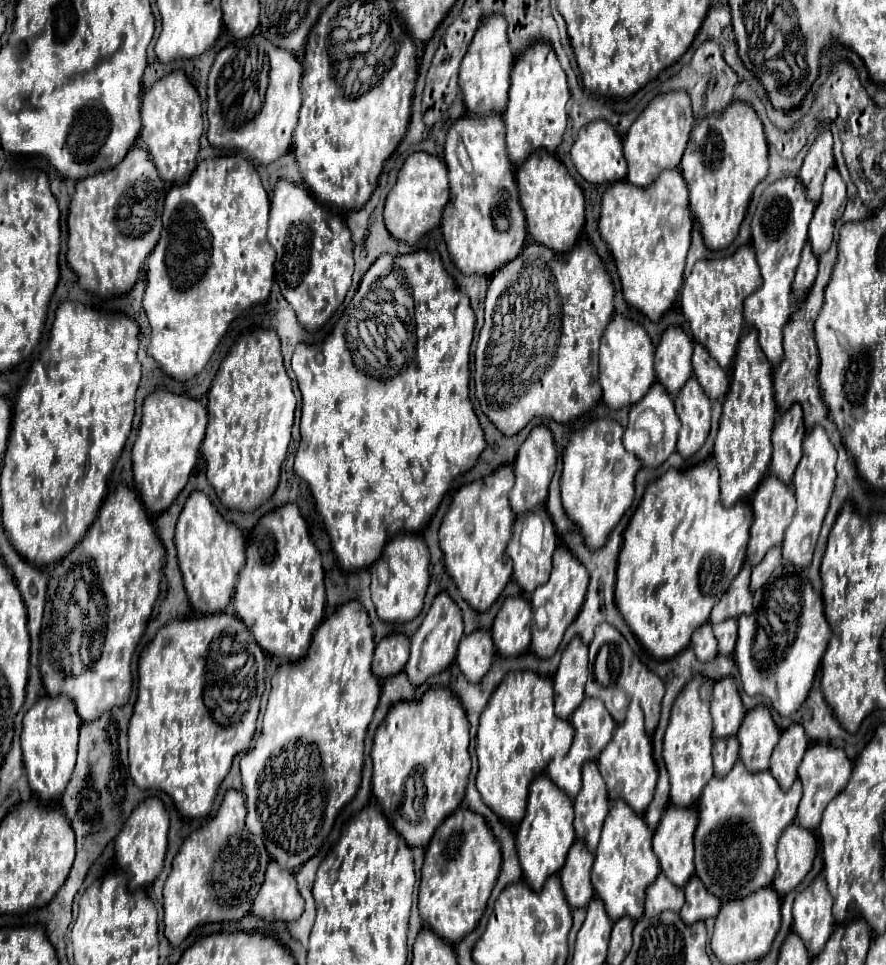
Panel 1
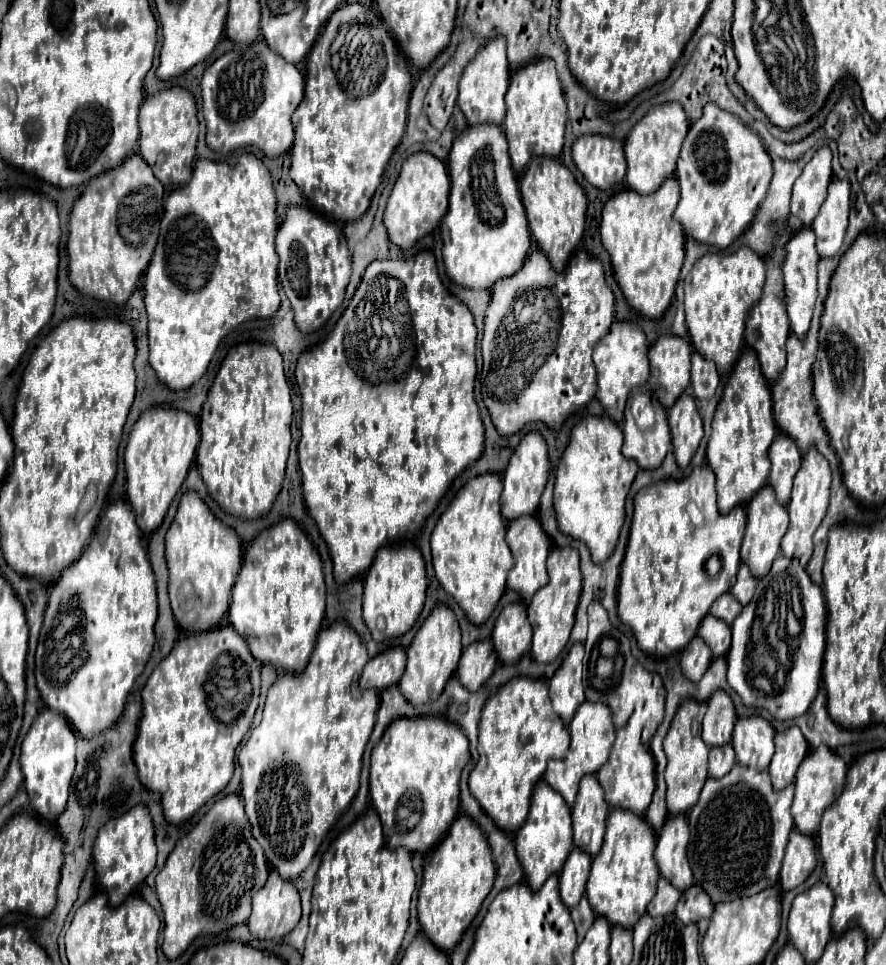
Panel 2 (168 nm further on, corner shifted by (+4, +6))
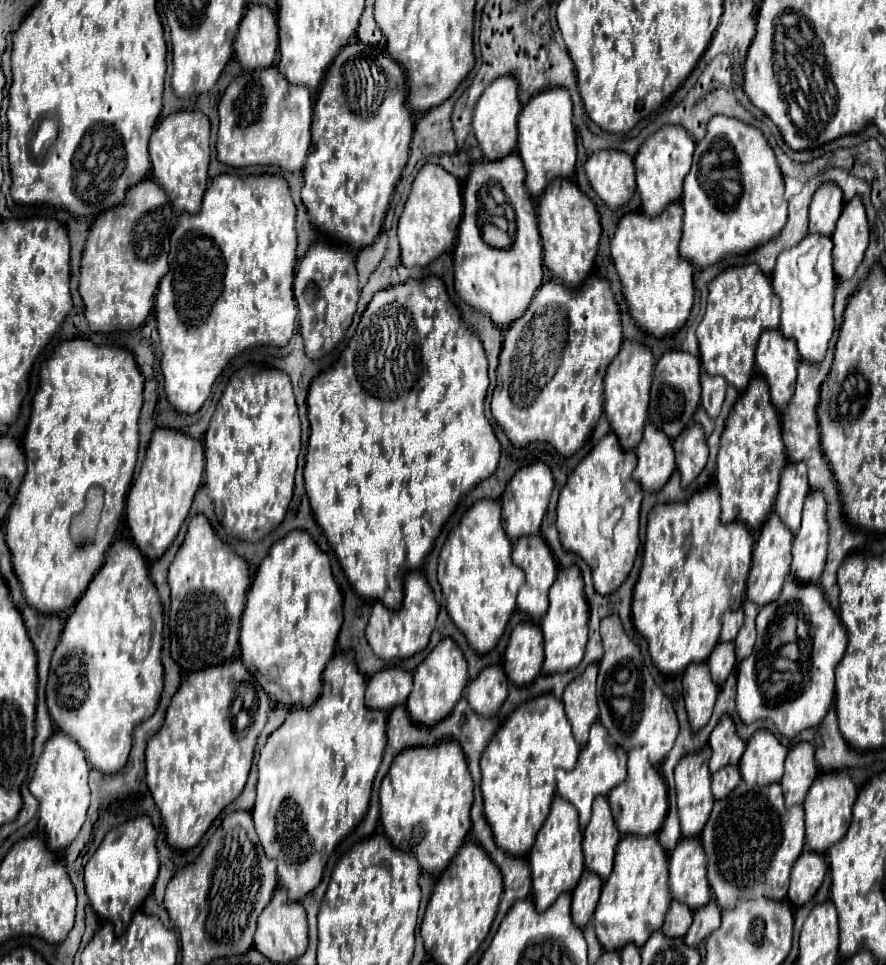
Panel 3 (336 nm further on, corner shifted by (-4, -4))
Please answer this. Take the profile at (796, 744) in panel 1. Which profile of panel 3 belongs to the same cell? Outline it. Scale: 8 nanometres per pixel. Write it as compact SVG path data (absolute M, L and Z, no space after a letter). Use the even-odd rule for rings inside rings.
M798 743L794 749L788 751L786 765L784 765L784 777L780 781L784 789L786 807L802 805L816 777L818 777L818 765L814 759L812 745Z

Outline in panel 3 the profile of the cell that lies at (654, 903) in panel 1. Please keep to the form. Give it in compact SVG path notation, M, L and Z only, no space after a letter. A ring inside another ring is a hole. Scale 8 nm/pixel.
M672 903L670 911L666 915L662 933L666 937L670 937L670 939L684 937L686 931L690 929L690 923L692 923L692 911L686 909L686 907L682 907L682 903Z

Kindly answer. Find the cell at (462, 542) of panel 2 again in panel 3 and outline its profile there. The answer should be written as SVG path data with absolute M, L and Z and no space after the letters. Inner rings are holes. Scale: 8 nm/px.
M478 501L474 503L462 517L462 523L448 535L448 541L442 547L440 559L438 559L438 583L442 587L442 593L446 597L446 611L454 625L464 633L468 639L468 645L478 653L486 655L490 653L496 643L500 641L502 633L506 631L506 625L510 621L510 615L516 609L516 595L520 585L524 583L522 569L512 563L512 543L504 533L502 527L502 511L498 511L498 501Z

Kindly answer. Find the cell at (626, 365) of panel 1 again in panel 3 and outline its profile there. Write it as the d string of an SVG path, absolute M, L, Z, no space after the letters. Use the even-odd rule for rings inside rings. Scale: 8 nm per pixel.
M624 341L620 353L610 363L604 377L604 411L610 421L612 431L618 435L622 449L634 451L642 439L642 431L648 419L648 401L650 401L650 383L654 373L654 355L646 345Z

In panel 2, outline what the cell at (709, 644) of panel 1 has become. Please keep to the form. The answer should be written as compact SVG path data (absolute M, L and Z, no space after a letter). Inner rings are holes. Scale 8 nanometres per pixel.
M696 635L680 655L682 671L690 681L700 681L700 677L708 669L710 661L712 661L712 651L700 635Z

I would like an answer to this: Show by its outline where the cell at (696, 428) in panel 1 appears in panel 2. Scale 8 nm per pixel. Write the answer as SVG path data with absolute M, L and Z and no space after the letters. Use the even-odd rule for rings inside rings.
M682 393L678 397L678 401L668 411L668 423L670 423L670 431L672 431L676 461L684 469L690 463L692 455L696 453L696 449L704 437L702 419L700 419L700 413L698 413L698 407L696 407L692 395Z

